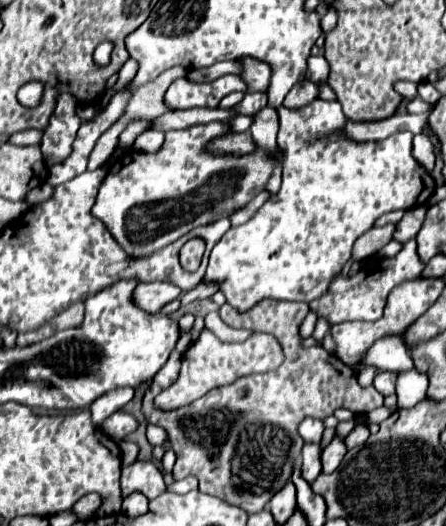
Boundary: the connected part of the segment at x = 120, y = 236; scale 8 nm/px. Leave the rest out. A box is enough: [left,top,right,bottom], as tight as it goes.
[91,121,281,257]

